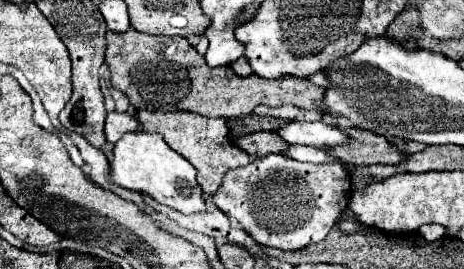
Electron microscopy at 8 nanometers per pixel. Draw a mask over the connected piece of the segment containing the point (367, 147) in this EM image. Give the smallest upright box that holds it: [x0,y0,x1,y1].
[327,128,409,166]

